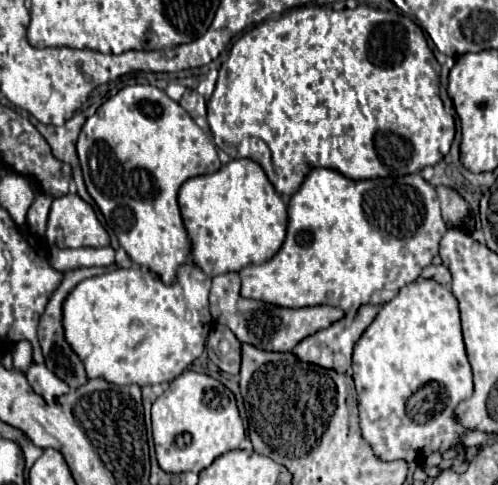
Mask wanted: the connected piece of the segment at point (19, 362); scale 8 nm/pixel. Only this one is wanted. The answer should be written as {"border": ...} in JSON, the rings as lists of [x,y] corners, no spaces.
{"border":[[[27,340],[15,344],[15,350],[13,350],[13,368],[15,370],[23,370],[27,372],[27,368],[33,364],[33,358],[31,358],[31,344]]]}

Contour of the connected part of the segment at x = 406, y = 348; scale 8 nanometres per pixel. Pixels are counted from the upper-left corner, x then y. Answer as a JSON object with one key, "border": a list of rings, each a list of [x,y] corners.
{"border":[[[425,278],[401,288],[393,300],[381,306],[377,318],[355,344],[351,368],[357,388],[363,438],[381,460],[403,458],[407,462],[419,462],[435,450],[441,450],[443,458],[453,458],[461,450],[457,444],[465,434],[465,428],[455,422],[453,408],[473,394],[473,378],[461,336],[459,306],[449,288]]]}

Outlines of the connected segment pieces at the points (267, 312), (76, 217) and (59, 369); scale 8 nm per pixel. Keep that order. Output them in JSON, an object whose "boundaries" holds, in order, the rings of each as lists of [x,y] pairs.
{"boundaries":[[[[221,274],[213,278],[211,288],[211,316],[216,324],[223,324],[243,342],[251,344],[261,350],[273,350],[273,352],[291,352],[301,340],[307,336],[329,328],[333,322],[337,322],[343,316],[341,308],[335,306],[313,306],[313,308],[281,308],[275,304],[267,304],[261,300],[249,300],[239,294],[239,274]]],[[[65,194],[53,200],[49,222],[47,222],[47,242],[57,248],[103,248],[109,246],[109,234],[97,220],[91,204],[81,200],[77,194]]],[[[113,264],[109,267],[91,267],[91,268],[73,268],[73,270],[67,270],[63,272],[63,280],[61,284],[57,286],[57,290],[51,294],[49,302],[47,302],[47,308],[39,320],[39,344],[43,348],[43,356],[45,356],[45,366],[49,370],[53,370],[61,380],[65,380],[71,388],[79,388],[81,384],[87,382],[87,374],[83,370],[83,364],[79,360],[79,356],[71,350],[69,342],[65,340],[65,332],[63,332],[63,304],[65,304],[65,298],[69,296],[71,288],[75,288],[75,284],[79,284],[81,280],[85,278],[91,278],[91,276],[99,276],[103,272],[109,272],[116,268],[116,264]]]]}

